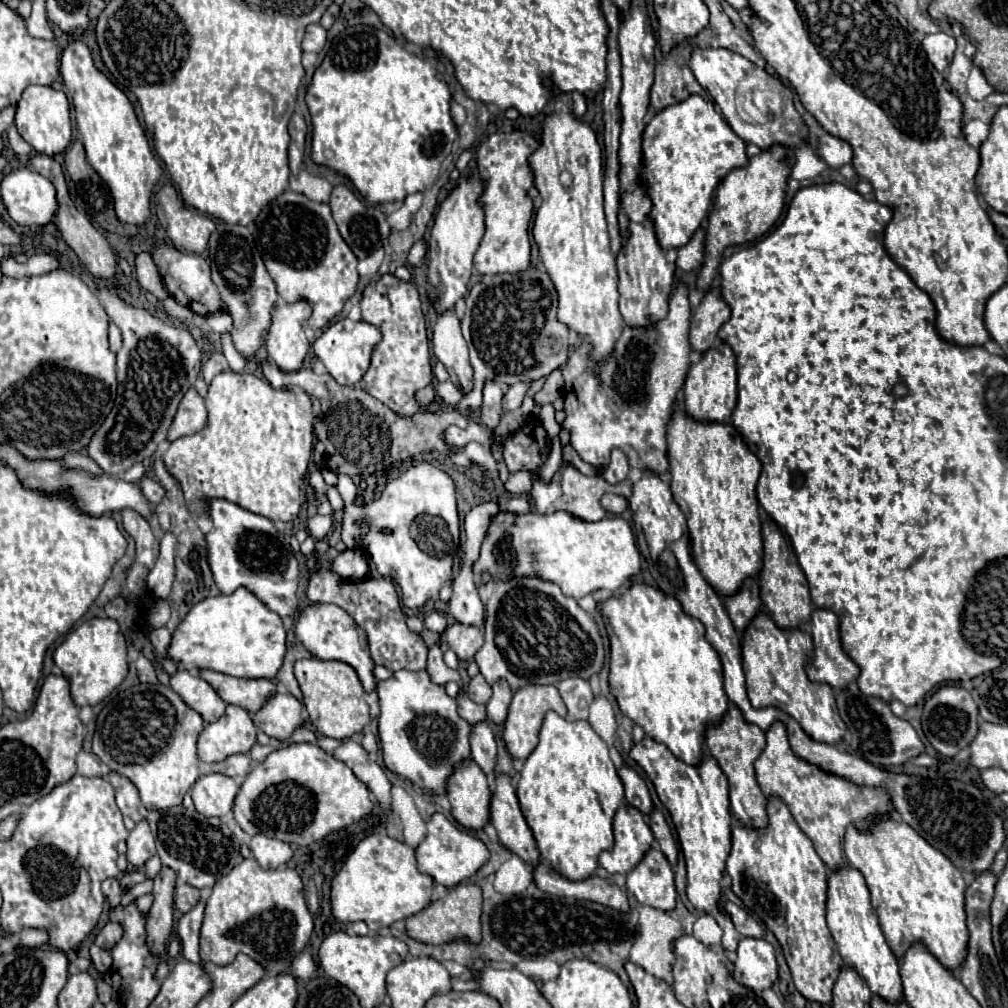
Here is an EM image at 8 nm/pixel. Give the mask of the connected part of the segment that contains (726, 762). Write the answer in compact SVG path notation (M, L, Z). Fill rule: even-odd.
M730 707L730 711L724 715L720 725L710 727L706 733L706 747L710 755L718 761L720 769L728 777L730 783L730 805L732 805L732 815L736 821L740 821L746 827L752 829L764 829L768 825L768 813L766 813L766 797L762 795L756 773L754 773L754 761L760 757L760 753L766 747L766 737L760 727L750 725L744 721L742 713L738 707Z

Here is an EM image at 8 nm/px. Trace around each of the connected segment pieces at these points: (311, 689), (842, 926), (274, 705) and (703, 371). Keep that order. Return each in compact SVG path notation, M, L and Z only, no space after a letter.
M316 657L300 659L294 665L304 705L318 733L334 739L348 739L370 723L370 707L364 701L364 689L356 671L342 661L322 661Z
M850 867L840 871L830 871L826 919L828 919L828 929L838 945L844 963L866 981L866 985L874 995L882 997L888 1003L900 1003L904 999L902 981L900 981L900 963L892 955L892 949L884 939L884 933L876 919L876 911L872 911L870 905L868 887L860 871Z
M274 693L250 717L268 737L284 741L302 723L302 703L290 693Z
M722 343L702 355L698 365L692 365L684 383L684 409L694 421L702 423L728 423L736 407L736 357L732 349Z

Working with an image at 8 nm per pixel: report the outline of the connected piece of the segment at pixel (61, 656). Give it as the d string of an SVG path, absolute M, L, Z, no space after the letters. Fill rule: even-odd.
M94 617L84 621L80 627L72 629L66 639L54 651L54 663L62 669L64 677L70 681L72 699L78 707L96 705L108 697L128 675L126 659L126 637L114 619Z

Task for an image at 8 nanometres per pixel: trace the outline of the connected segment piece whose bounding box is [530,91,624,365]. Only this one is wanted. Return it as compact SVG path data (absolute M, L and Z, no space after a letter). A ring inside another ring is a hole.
M554 91L556 111L546 117L540 147L530 155L534 185L542 195L532 235L540 249L544 269L558 291L558 321L588 341L592 345L592 363L602 365L612 355L614 343L624 329L624 321L618 311L620 295L616 257L610 251L604 217L602 149L594 131L586 123L580 123L574 115L568 115L568 99L570 95ZM564 171L572 175L568 187L560 183L560 175Z

